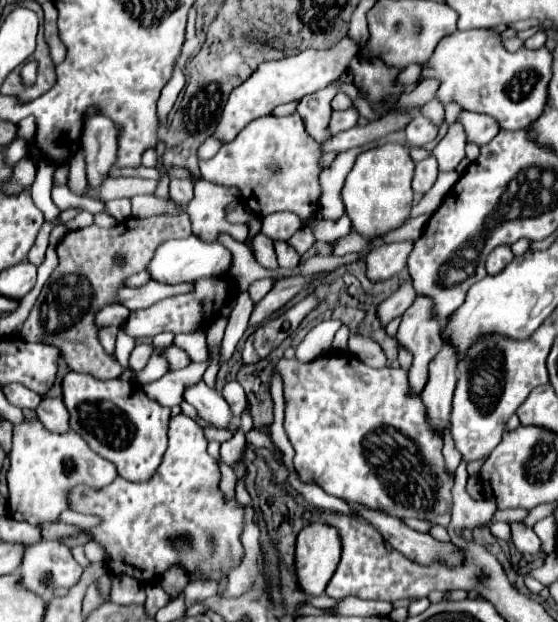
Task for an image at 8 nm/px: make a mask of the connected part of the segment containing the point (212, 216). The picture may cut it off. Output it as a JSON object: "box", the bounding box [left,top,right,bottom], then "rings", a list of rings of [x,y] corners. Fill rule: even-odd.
{"box":[187,180,249,242],"rings":[[[205,180],[195,182],[195,198],[187,206],[187,214],[193,222],[193,234],[205,242],[215,242],[219,232],[227,232],[235,240],[243,242],[249,236],[248,225],[229,224],[223,214],[223,208],[229,202],[239,200],[239,196],[241,194],[233,188],[217,186]]]}

